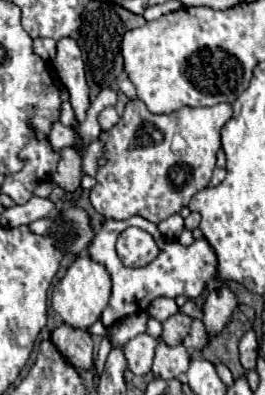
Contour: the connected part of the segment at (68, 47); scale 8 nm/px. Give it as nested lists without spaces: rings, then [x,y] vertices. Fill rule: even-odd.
[[[63,37],[57,41],[57,59],[55,65],[59,69],[59,79],[67,87],[71,95],[71,107],[75,111],[75,119],[81,125],[85,121],[85,113],[89,109],[89,87],[85,81],[83,57],[81,49],[71,37]]]

